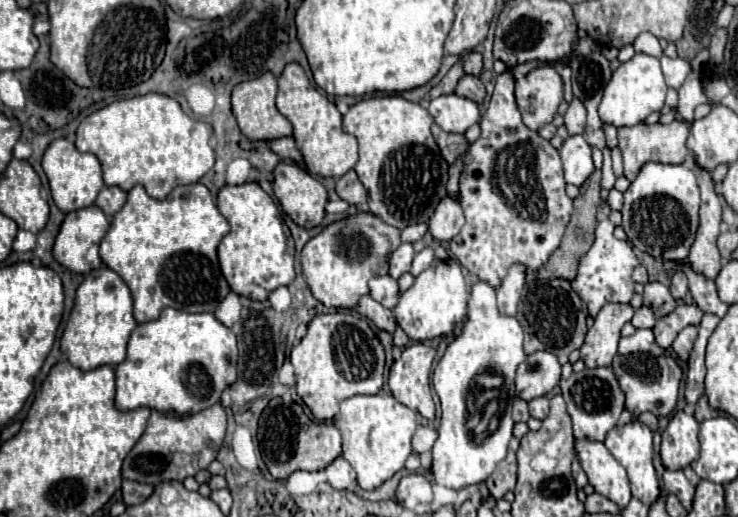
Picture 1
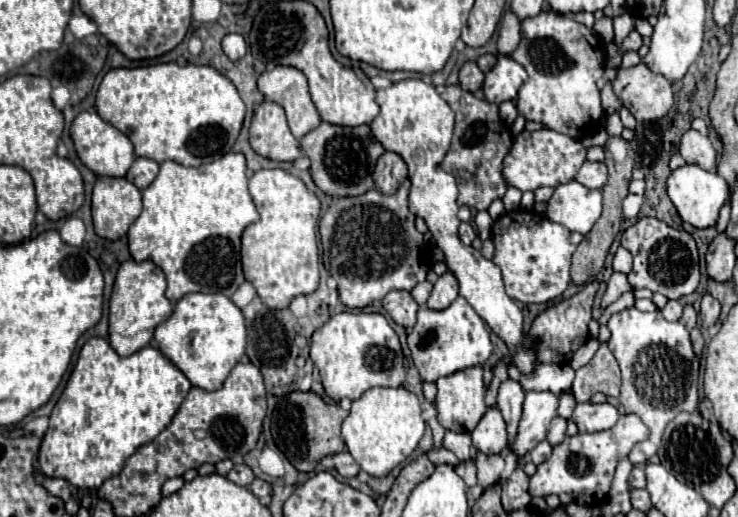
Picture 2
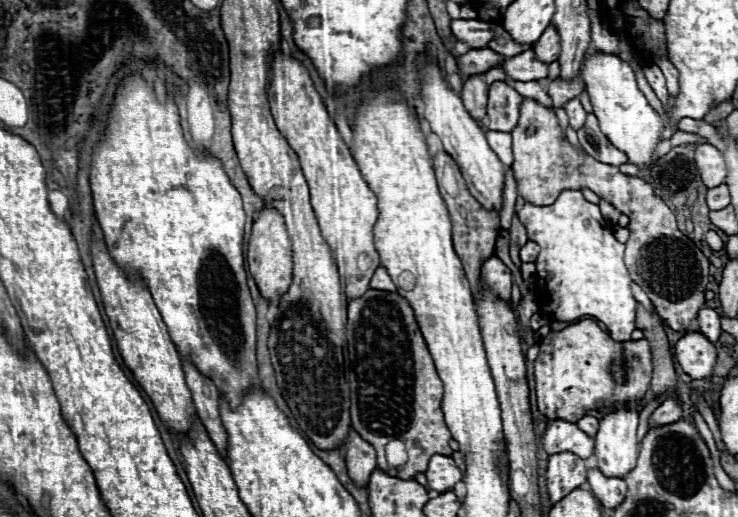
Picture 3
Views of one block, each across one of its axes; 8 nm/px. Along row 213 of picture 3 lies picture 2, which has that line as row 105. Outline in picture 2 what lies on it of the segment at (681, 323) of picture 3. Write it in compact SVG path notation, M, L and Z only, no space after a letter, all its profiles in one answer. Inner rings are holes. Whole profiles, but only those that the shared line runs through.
M646 64L628 70L620 68L612 80L612 88L618 102L626 106L638 122L662 118L674 106L672 84L666 78L652 74Z

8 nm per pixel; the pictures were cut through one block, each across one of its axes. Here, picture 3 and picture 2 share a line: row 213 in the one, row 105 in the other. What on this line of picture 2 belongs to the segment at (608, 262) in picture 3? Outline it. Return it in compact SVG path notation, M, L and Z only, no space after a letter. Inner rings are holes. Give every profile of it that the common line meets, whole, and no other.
M542 10L534 18L524 18L520 32L522 38L518 48L508 54L518 64L522 64L524 70L528 72L528 80L520 86L516 100L520 114L526 120L542 122L546 128L572 138L586 138L594 134L600 128L600 118L604 116L604 110L600 106L600 92L596 90L596 80L604 76L604 52L596 48L598 40L594 38L594 34L580 22L546 10Z

